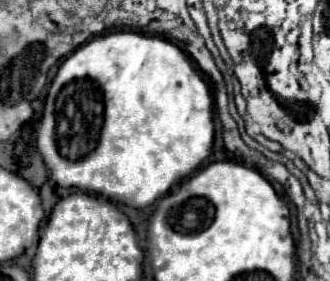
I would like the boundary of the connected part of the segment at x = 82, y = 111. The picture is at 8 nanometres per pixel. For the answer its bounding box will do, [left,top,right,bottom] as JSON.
[37,32,213,208]

